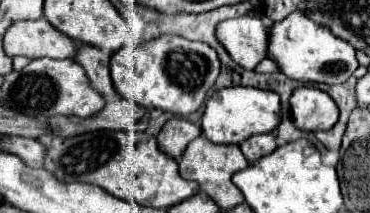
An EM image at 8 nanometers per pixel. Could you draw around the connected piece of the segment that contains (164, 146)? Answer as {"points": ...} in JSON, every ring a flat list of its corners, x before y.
{"points":[[173,116,171,120,165,122,165,126,161,128,161,132,157,134,159,150,163,150,171,158,179,160,179,156,183,154,183,150,187,148,187,144,191,140,195,140,197,136,201,136,201,126,189,122,187,118]]}

